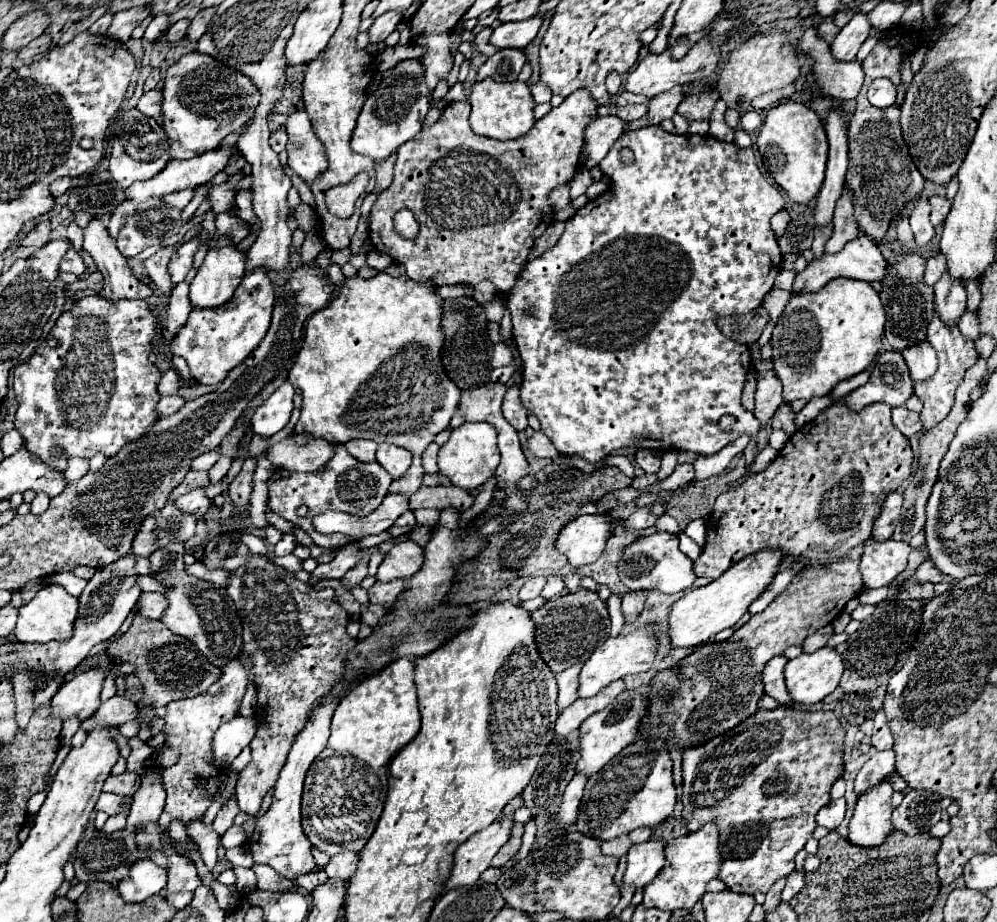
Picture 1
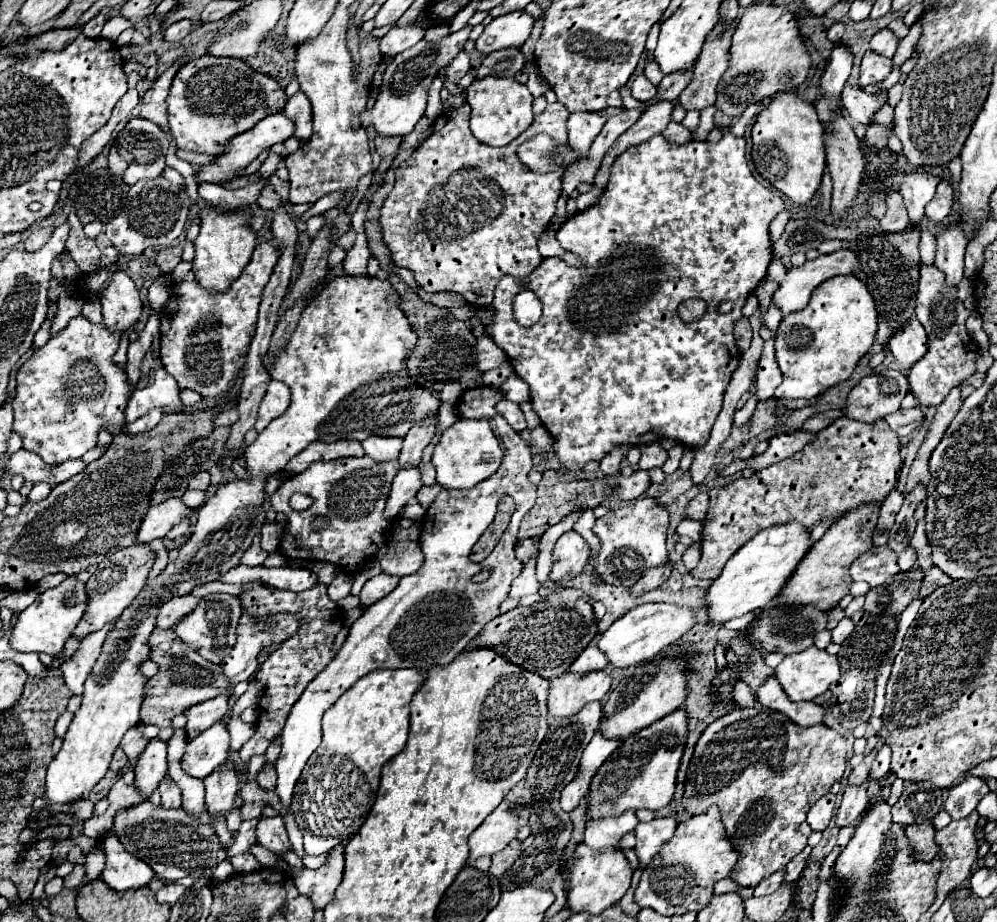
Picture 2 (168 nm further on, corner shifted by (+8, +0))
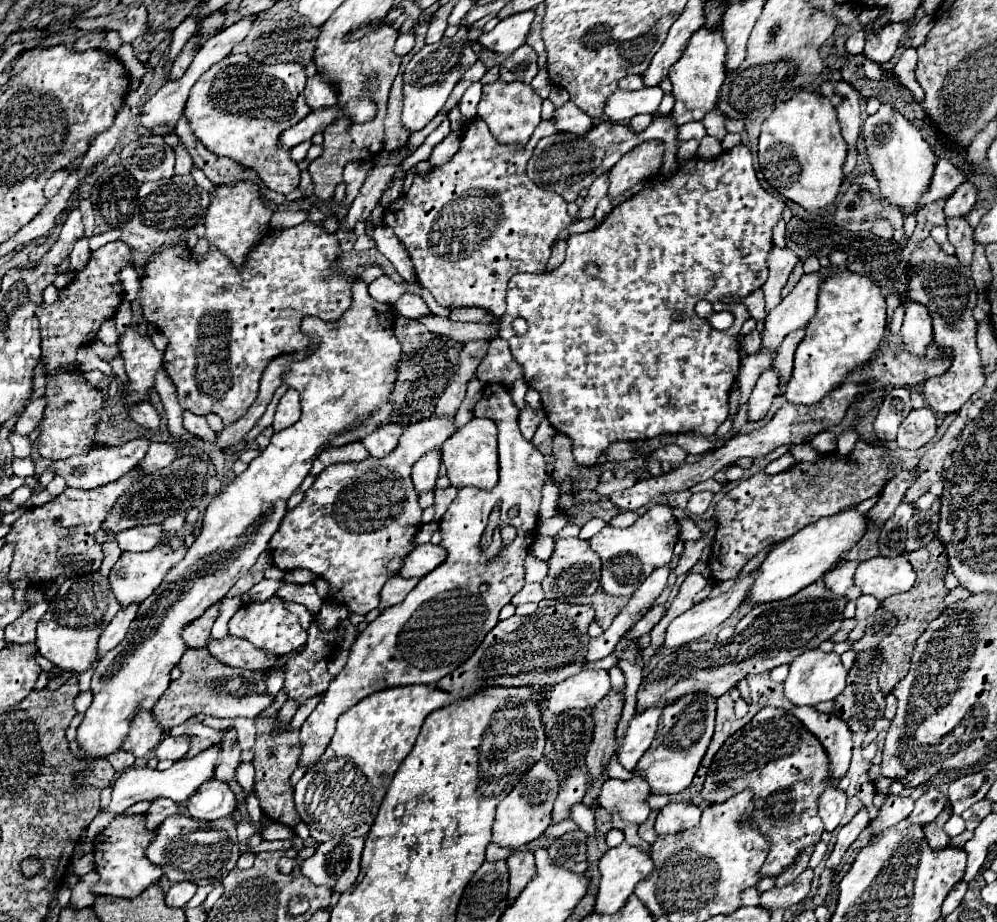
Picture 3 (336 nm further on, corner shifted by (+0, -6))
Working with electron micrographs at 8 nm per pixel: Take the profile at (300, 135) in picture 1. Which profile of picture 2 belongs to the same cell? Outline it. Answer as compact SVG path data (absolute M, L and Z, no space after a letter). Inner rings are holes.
M298 90L294 96L288 98L284 114L292 116L292 120L296 120L294 134L302 140L302 144L306 144L312 134L312 104L310 104L308 96L302 90Z

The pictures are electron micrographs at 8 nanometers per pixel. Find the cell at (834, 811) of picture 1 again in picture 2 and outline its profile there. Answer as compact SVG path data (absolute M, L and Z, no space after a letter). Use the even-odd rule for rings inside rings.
M826 794L810 808L808 824L812 826L812 830L820 830L822 832L830 824L830 818L832 818L832 812L834 812L834 802L836 802L836 796L834 794Z

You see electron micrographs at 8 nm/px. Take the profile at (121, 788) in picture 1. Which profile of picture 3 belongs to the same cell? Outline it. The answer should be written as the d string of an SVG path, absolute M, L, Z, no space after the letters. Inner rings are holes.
M156 798L156 800L152 800L148 812L144 814L144 820L146 820L148 830L156 830L166 816L176 814L176 812L178 812L178 804L176 804L176 802L166 800L166 798Z

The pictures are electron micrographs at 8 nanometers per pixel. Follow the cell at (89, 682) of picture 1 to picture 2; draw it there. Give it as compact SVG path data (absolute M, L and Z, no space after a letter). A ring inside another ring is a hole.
M108 622L98 632L92 632L88 636L84 636L80 640L78 650L68 660L62 662L60 670L64 672L64 680L66 680L72 694L82 694L82 684L90 676L92 666L100 656L100 648L102 648L102 642L104 642L110 626L112 626L112 622Z

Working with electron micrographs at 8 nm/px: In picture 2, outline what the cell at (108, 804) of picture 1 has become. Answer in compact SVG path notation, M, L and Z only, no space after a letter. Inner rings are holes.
M152 802L118 812L112 830L120 836L122 846L130 854L144 860L162 880L180 880L184 876L210 878L222 850L222 844L218 842L218 836L208 822L200 822L198 818L186 814L182 808L166 810L164 806L154 806Z

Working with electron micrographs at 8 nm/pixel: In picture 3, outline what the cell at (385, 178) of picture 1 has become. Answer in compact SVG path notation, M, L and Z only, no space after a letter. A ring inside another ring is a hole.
M398 74L394 78L392 88L390 88L388 112L386 112L386 118L384 118L384 126L386 126L384 150L398 150L410 138L410 132L400 122L400 110L402 110L402 74Z

